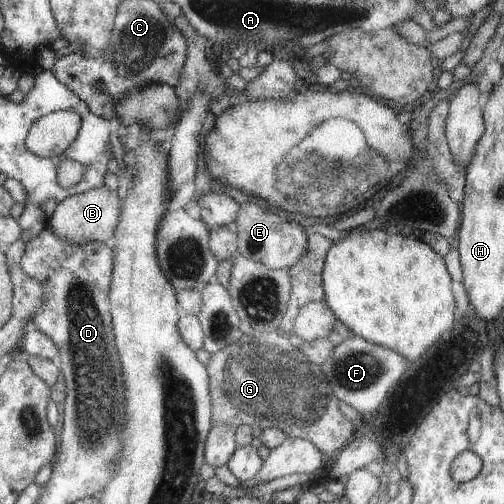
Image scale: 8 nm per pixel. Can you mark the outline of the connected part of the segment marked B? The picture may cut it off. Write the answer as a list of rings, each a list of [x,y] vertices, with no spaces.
[[[105,186],[94,187],[77,195],[57,202],[57,207],[48,220],[51,231],[68,243],[87,243],[90,241],[109,242],[113,235],[120,214],[120,200],[116,190],[108,190]]]

